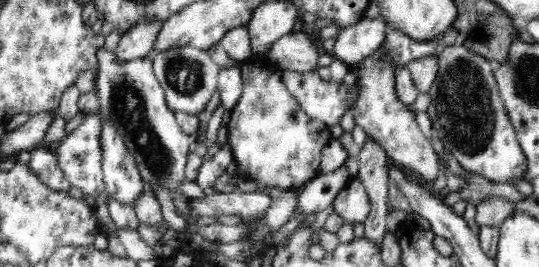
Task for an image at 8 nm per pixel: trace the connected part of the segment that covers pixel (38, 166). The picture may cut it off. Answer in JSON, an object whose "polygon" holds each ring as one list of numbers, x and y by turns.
{"polygon":[[43,146,31,149,30,161,27,165,51,190,68,191,70,189,70,182,66,180,66,176,58,166,58,158,51,149]]}

